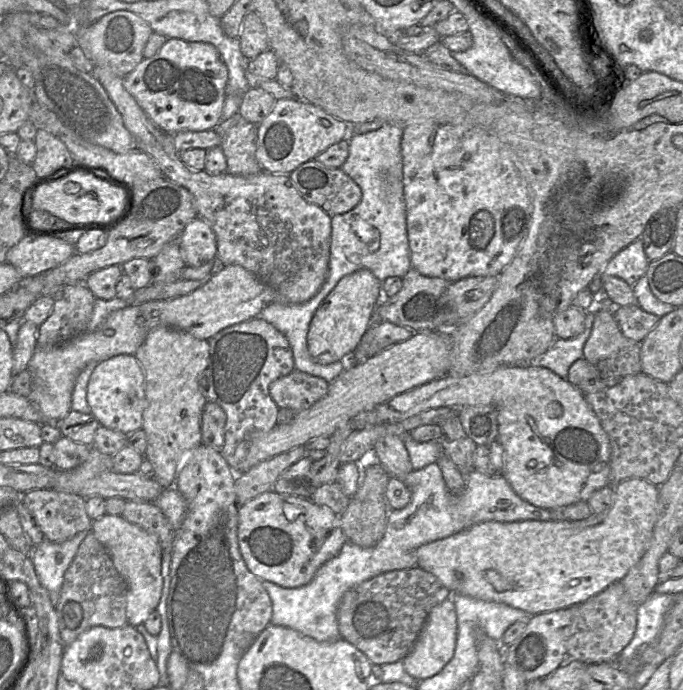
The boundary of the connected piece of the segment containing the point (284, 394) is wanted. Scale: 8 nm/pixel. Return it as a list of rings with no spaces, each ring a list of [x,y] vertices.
[[[294,369],[272,382],[269,393],[279,408],[301,412],[320,400],[328,389],[324,379]]]

